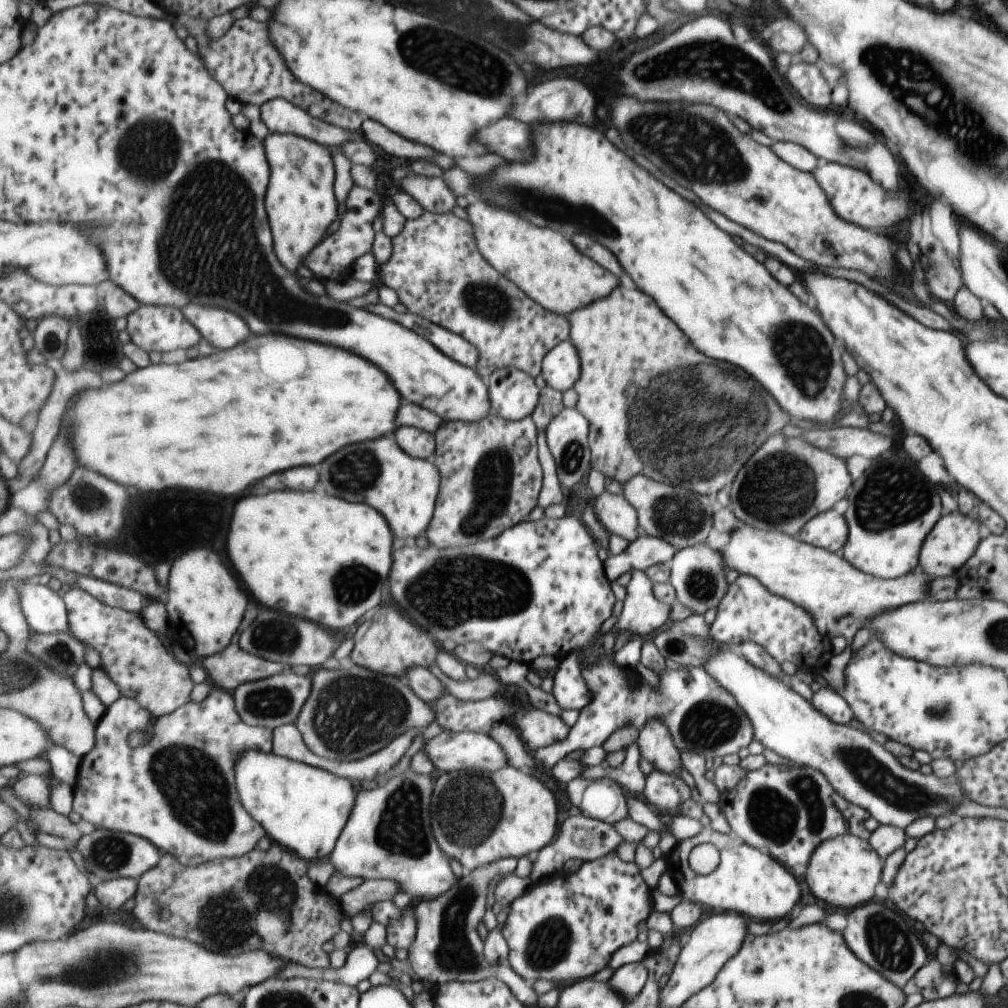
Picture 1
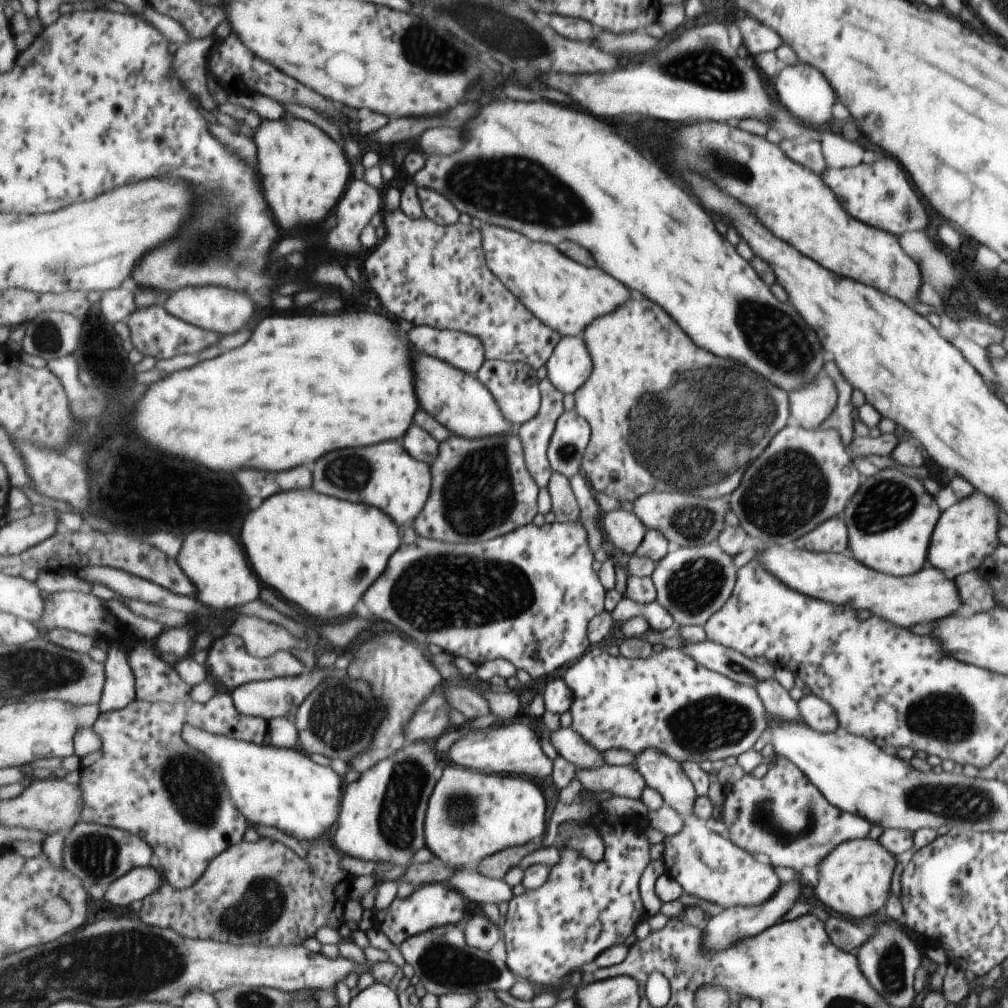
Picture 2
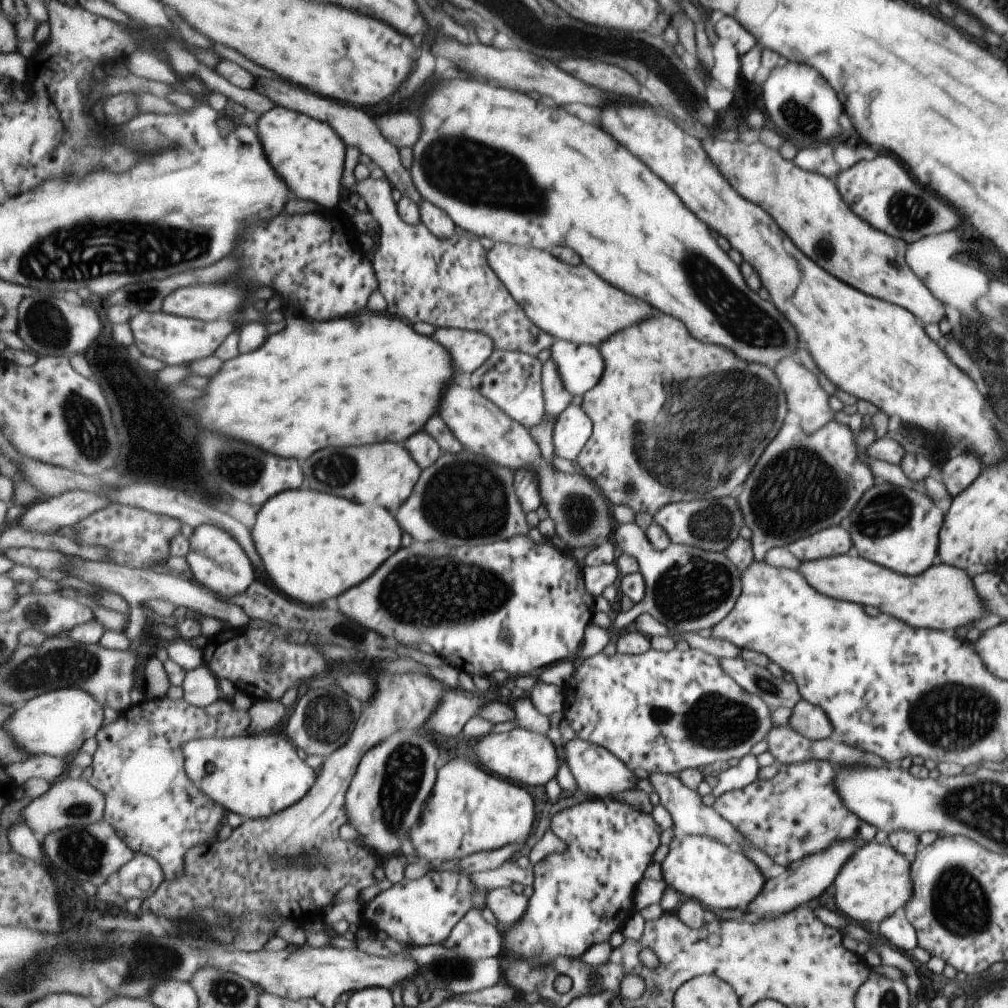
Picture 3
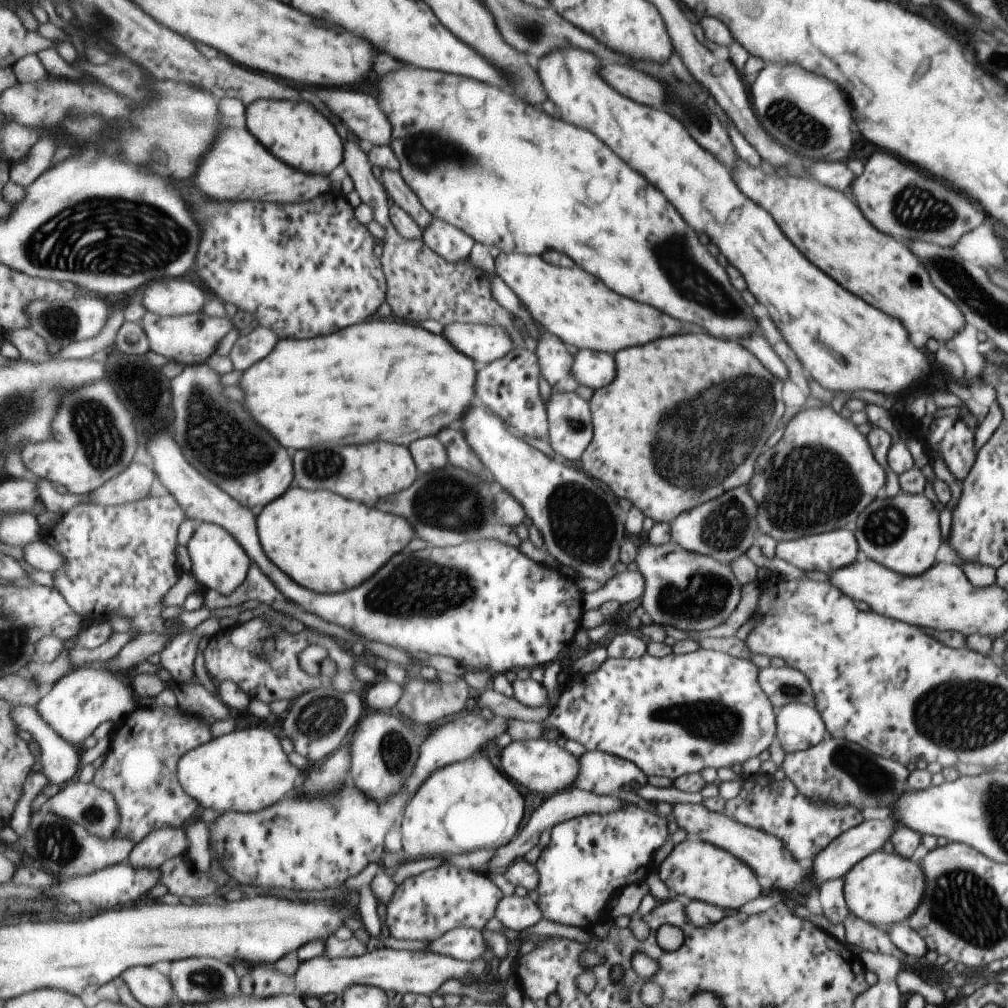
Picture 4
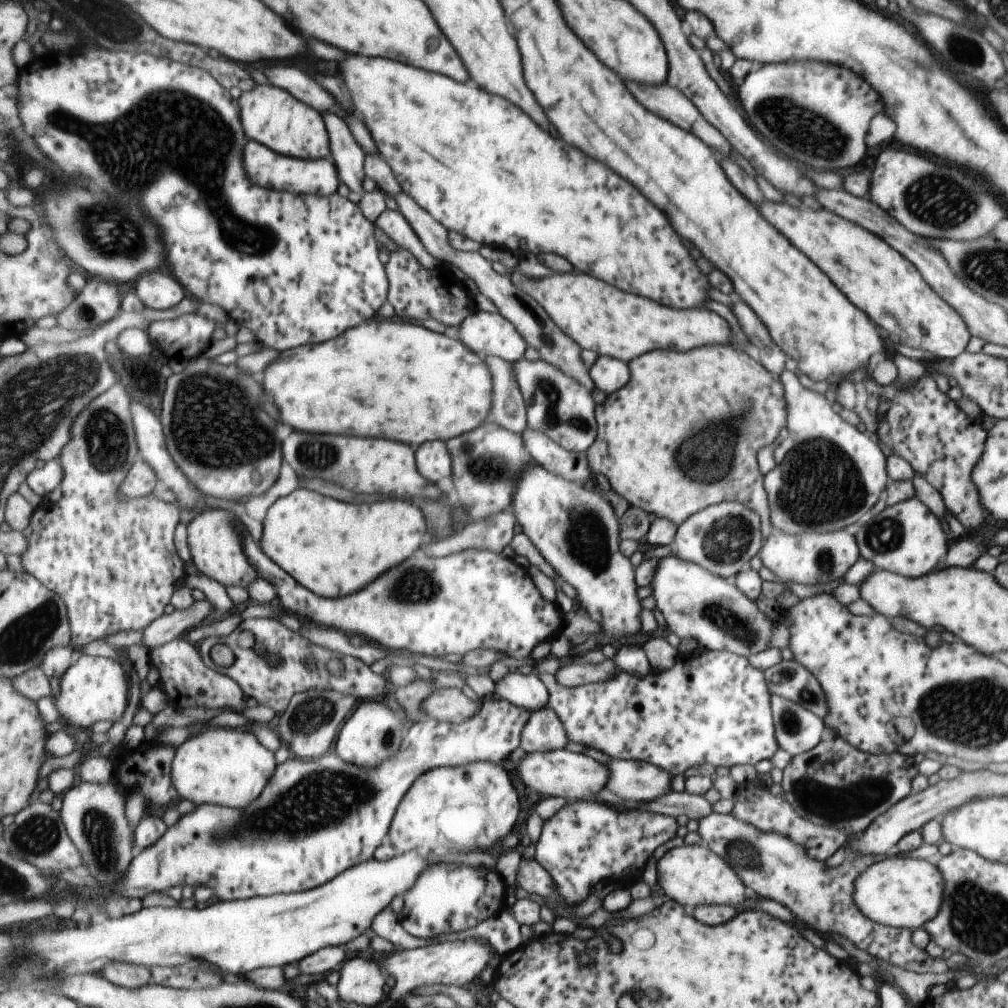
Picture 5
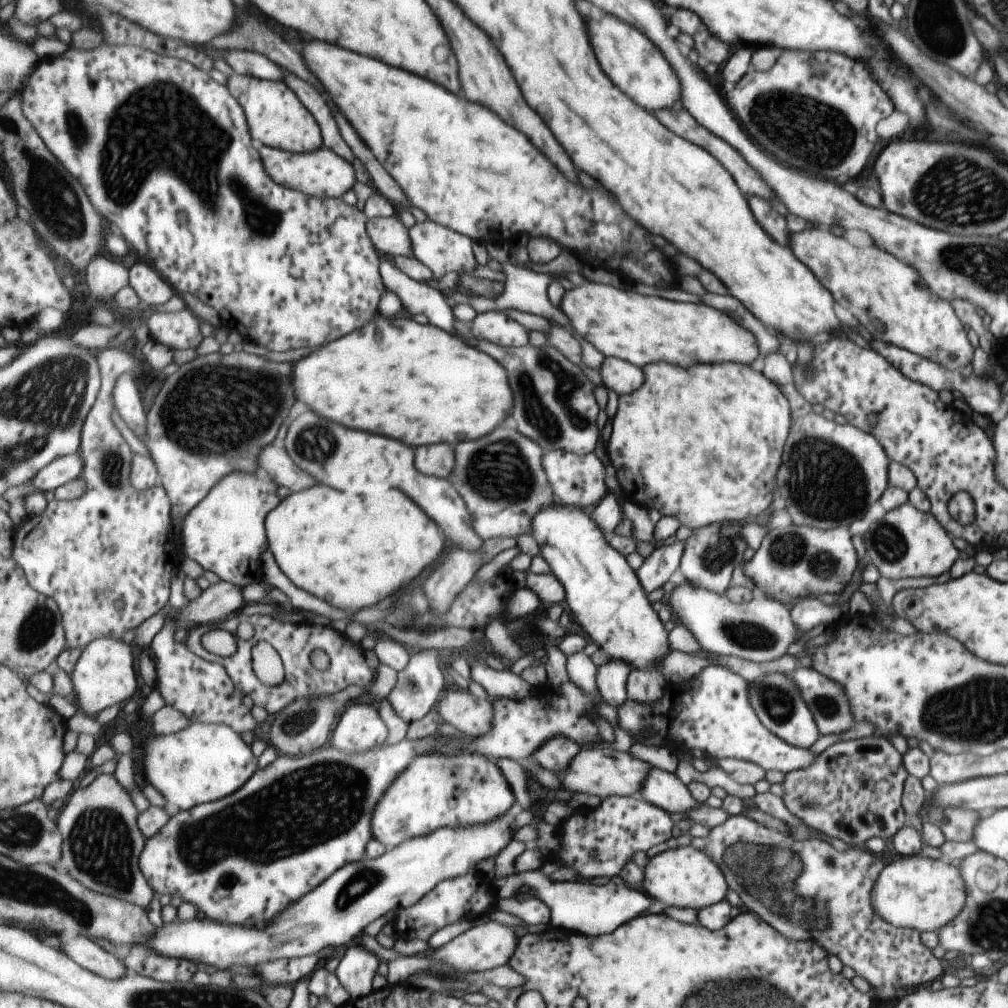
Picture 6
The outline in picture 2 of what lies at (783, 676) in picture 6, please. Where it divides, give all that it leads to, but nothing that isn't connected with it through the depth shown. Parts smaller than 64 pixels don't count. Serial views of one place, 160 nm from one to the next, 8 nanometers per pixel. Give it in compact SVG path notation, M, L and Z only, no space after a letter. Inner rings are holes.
M809 693L797 702L799 720L820 733L833 733L839 725L835 710L823 698Z

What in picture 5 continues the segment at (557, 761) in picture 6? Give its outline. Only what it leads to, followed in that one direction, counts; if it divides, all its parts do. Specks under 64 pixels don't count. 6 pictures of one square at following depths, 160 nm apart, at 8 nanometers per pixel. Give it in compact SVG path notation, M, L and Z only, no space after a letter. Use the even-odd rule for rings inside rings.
M551 707L532 712L523 729L522 749L526 754L563 750L569 744L570 736L564 722Z

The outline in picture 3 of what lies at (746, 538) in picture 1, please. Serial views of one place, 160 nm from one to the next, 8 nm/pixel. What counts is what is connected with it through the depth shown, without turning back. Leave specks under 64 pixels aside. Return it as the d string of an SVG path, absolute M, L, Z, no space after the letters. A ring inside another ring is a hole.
M837 555L814 561L800 562L798 571L817 592L835 600L849 601L861 606L873 606L879 612L897 616L915 628L929 628L955 632L973 624L983 616L988 605L976 591L972 579L964 570L938 562L917 576L905 576L894 570L881 568L864 557Z

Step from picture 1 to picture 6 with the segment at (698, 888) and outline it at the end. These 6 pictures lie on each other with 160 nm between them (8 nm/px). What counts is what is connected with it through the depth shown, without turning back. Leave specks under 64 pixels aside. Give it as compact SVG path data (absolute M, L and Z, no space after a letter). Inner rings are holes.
M690 844L657 853L641 869L643 877L637 888L655 901L663 902L665 906L693 908L698 911L723 900L727 892L725 876L719 866Z

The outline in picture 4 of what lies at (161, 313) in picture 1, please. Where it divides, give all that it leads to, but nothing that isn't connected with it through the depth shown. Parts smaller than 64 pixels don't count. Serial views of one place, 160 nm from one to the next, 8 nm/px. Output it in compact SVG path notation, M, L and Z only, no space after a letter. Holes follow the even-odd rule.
M147 313L142 320L142 326L150 338L152 352L178 362L184 367L201 364L217 353L219 343L224 336L233 330L233 322L227 317L209 316L207 313L188 315L173 315L161 317L155 313Z

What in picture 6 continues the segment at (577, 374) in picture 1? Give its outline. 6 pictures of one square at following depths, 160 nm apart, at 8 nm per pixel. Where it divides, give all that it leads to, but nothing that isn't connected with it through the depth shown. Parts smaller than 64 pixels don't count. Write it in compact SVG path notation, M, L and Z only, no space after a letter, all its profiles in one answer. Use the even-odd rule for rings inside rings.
M606 357L599 372L603 385L617 395L628 395L644 383L643 369L617 357Z

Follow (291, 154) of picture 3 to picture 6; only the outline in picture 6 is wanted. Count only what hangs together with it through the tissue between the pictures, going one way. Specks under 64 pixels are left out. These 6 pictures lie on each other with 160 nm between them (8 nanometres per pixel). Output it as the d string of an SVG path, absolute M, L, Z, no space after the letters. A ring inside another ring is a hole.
M231 73L225 76L226 85L233 96L241 103L248 117L248 125L252 138L260 146L283 149L292 153L310 153L324 146L321 128L315 116L303 106L303 102L295 96L293 90L285 82L273 80L257 80L254 76L241 76Z

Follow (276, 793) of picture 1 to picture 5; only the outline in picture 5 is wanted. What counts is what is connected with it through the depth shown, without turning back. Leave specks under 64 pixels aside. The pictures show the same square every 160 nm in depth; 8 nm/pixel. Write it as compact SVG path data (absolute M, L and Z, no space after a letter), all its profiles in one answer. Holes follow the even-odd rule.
M199 729L176 748L172 762L172 781L181 799L195 805L211 803L245 808L259 799L279 767L275 754L267 750L249 729Z

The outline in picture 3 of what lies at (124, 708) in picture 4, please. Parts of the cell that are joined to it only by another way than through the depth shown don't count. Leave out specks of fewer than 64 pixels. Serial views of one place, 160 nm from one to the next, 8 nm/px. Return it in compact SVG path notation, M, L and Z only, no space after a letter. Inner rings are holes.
M63 687L28 701L1 727L6 728L24 750L30 751L32 757L48 754L71 758L81 751L84 742L102 729L106 716L104 710L105 706L90 692L81 687Z

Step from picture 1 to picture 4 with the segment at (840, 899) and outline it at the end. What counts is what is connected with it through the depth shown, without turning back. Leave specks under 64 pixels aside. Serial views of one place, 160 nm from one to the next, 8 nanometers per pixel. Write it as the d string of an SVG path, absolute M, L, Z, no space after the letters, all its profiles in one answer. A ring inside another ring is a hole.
M882 850L862 858L842 879L842 893L848 912L885 930L905 922L916 911L927 887L927 877L919 864L895 852L887 854Z

